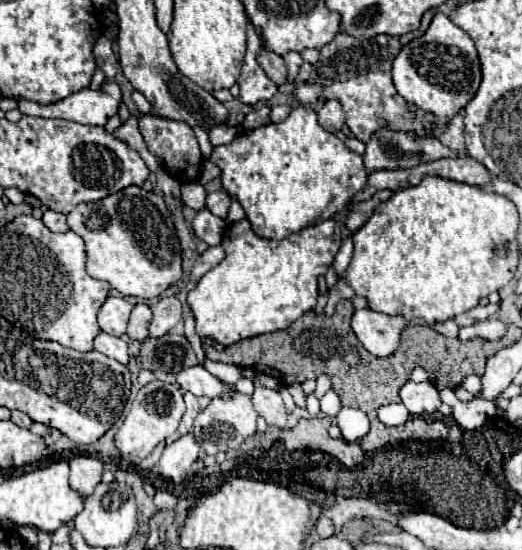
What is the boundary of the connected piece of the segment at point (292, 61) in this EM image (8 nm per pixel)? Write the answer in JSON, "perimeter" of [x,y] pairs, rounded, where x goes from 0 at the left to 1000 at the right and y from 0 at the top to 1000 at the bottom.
{"perimeter":[[[556,95],[556,98],[548,98],[544,109],[548,109],[548,120],[552,120],[552,145],[563,145],[563,138],[571,135],[571,127],[575,127],[575,120],[579,120],[582,109],[575,105],[571,95]]]}

